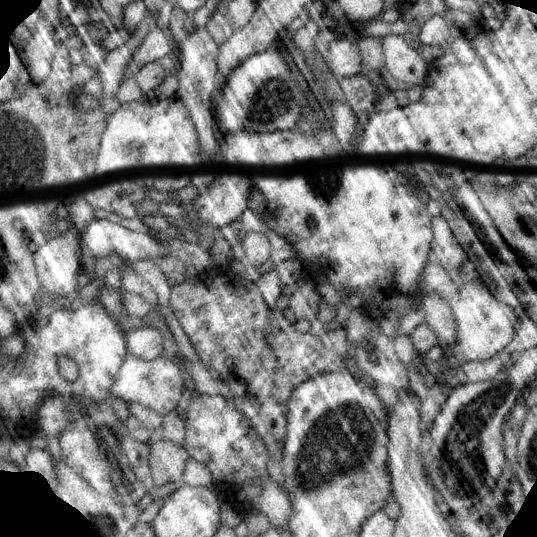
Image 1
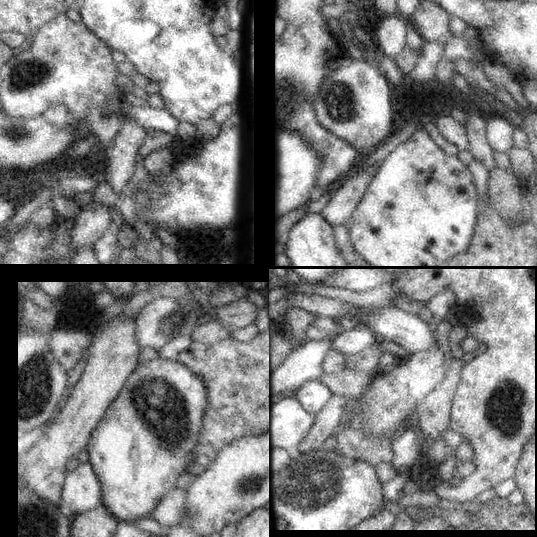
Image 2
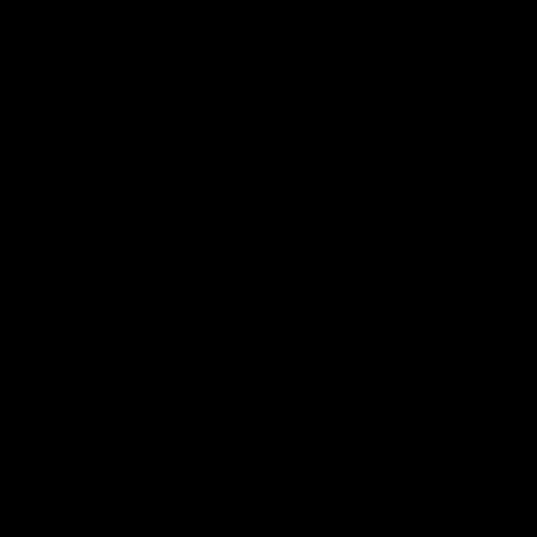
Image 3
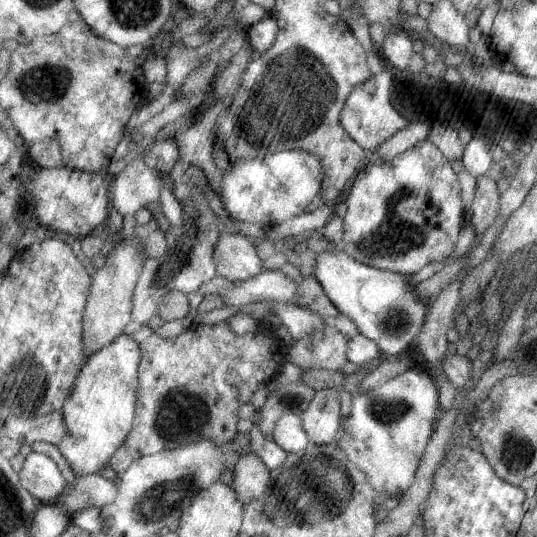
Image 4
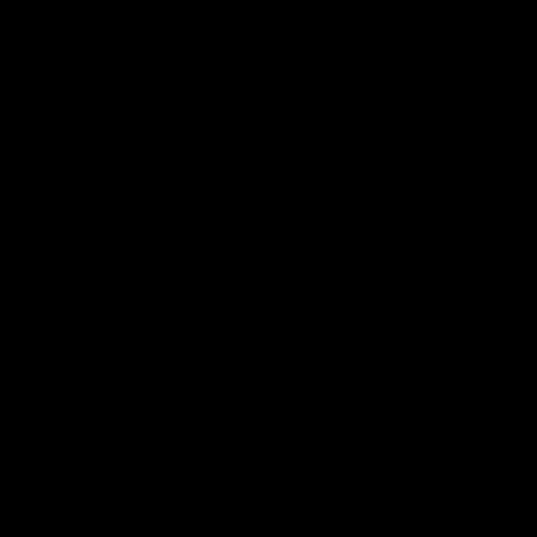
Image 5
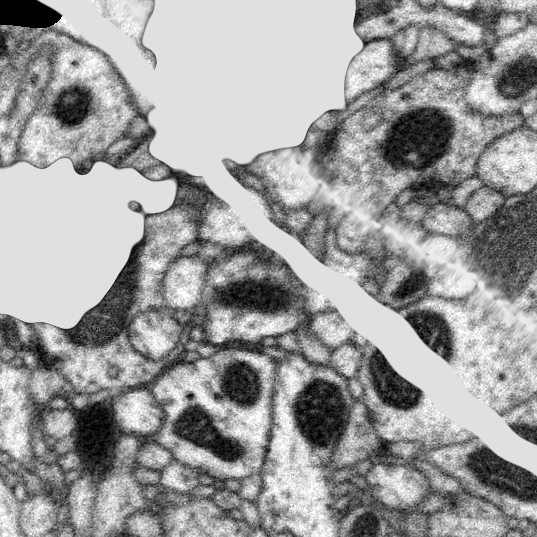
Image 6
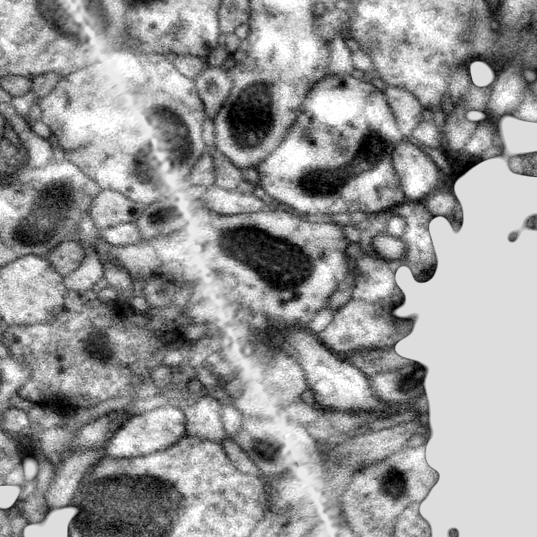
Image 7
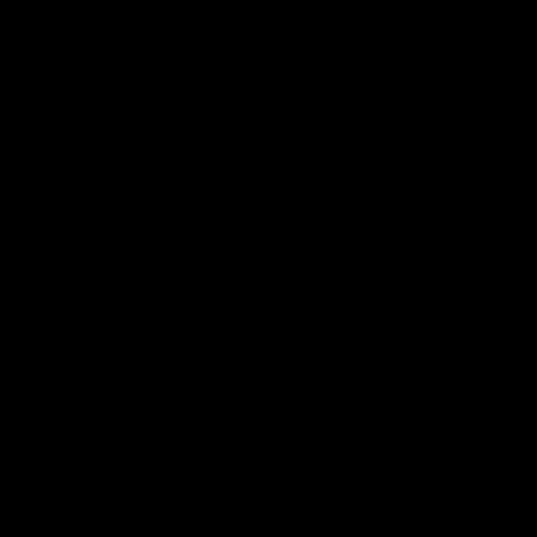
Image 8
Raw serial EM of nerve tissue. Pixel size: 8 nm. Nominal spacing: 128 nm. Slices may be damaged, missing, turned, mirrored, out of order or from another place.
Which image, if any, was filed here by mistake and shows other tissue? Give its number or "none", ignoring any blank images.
none

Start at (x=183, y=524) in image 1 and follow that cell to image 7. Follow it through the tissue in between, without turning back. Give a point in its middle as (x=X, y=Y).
(x=28, y=289)

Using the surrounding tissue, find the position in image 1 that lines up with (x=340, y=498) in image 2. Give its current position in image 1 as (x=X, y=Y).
(x=88, y=435)

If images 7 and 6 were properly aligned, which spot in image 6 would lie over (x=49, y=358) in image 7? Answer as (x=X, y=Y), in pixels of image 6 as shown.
(x=469, y=106)

